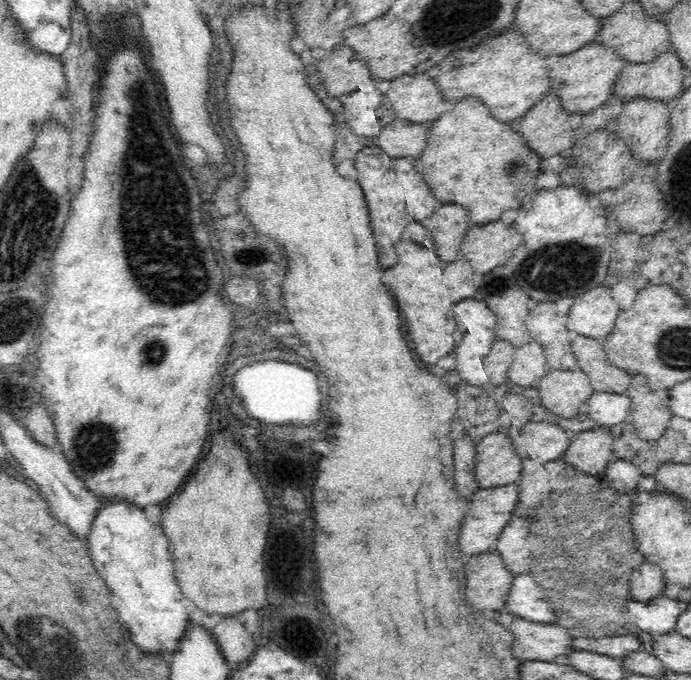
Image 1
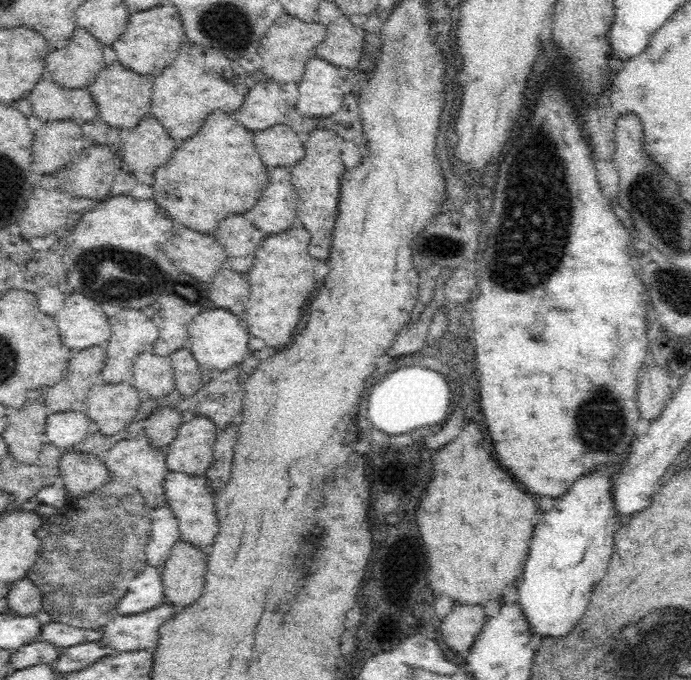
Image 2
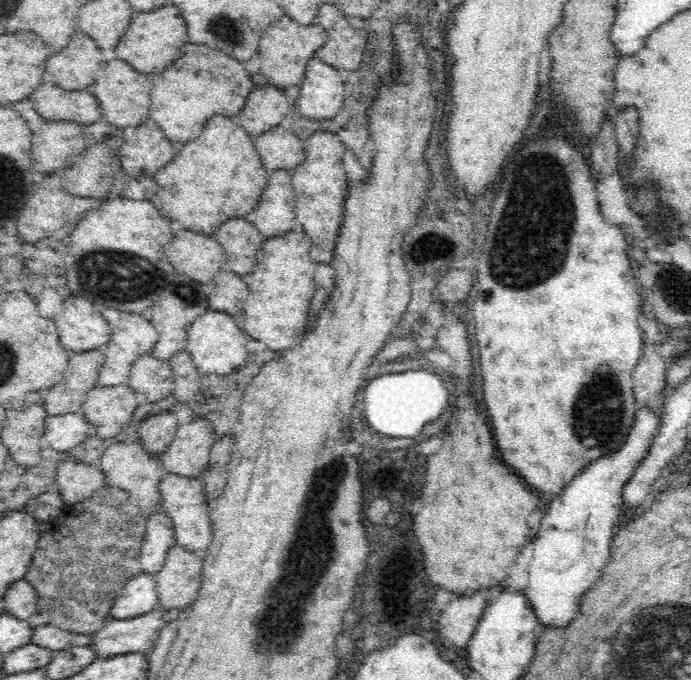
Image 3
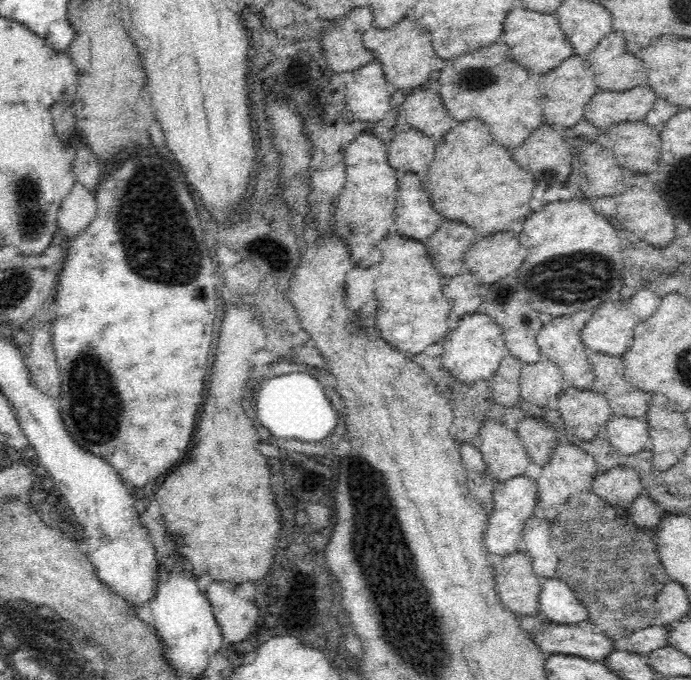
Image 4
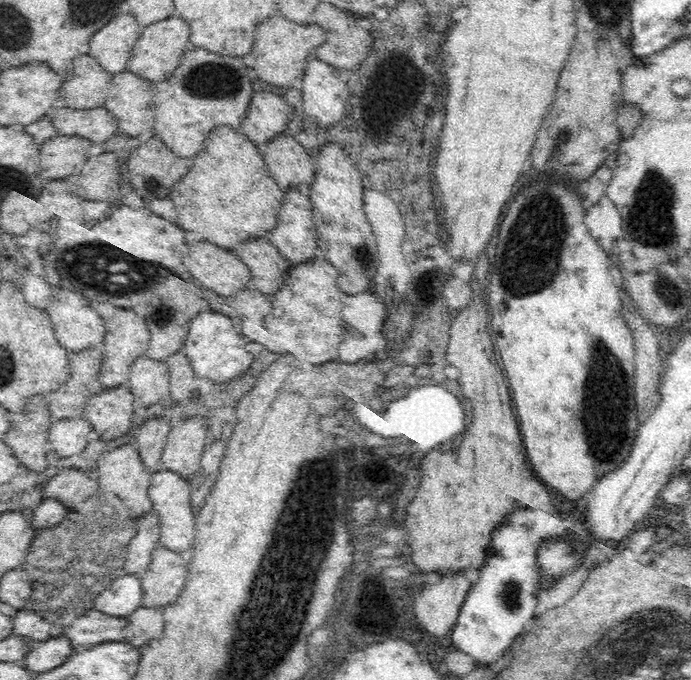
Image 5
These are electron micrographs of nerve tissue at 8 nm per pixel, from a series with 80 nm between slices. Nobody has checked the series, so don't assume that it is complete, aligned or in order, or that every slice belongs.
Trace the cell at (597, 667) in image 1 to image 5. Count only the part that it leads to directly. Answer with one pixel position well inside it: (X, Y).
(51, 654)

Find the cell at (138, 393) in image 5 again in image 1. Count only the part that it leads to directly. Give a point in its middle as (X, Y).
(529, 364)

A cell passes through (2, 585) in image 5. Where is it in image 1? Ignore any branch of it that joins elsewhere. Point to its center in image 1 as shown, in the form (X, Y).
(646, 583)

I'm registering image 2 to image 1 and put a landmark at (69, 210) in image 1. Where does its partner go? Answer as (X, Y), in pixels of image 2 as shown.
(612, 191)

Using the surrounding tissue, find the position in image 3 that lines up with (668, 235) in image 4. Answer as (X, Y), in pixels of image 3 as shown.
(22, 235)

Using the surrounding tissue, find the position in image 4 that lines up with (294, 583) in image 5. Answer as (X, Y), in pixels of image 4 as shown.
(388, 586)

